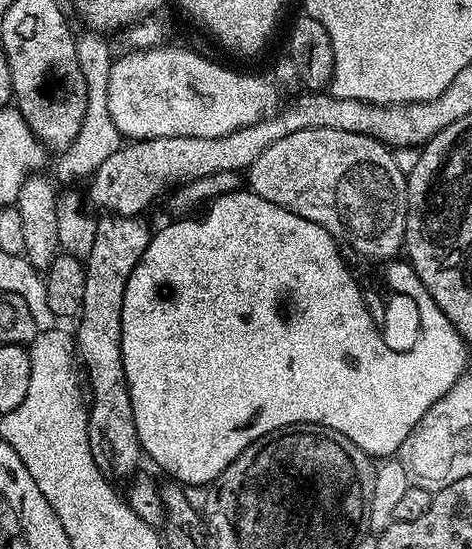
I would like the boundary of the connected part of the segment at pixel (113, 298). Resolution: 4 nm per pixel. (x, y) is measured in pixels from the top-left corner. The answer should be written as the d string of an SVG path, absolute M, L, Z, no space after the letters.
M136 217L108 218L112 219L95 220L96 240L84 263L86 293L82 293L82 309L78 316L80 324L74 327L74 351L82 364L87 390L88 387L92 390L88 407L88 440L94 461L105 473L113 471L116 475L128 477L139 468L136 466L142 460L142 448L136 436L134 409L120 348L122 301L126 281L130 273L134 273L134 265L138 265L146 249L150 230Z

